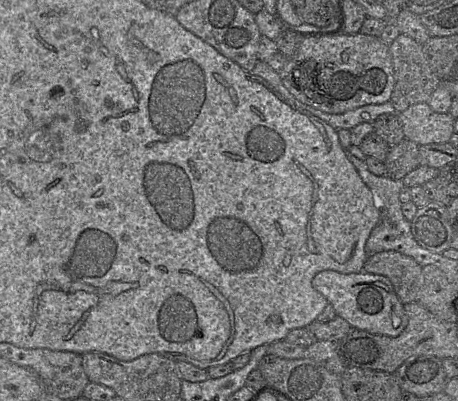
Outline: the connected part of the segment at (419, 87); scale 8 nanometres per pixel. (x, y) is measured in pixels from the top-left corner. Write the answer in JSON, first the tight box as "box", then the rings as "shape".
{"box":[389,34,440,113],"shape":[[[400,34],[389,46],[394,73],[390,102],[396,113],[417,103],[428,103],[440,80],[431,70],[423,46]]]}

